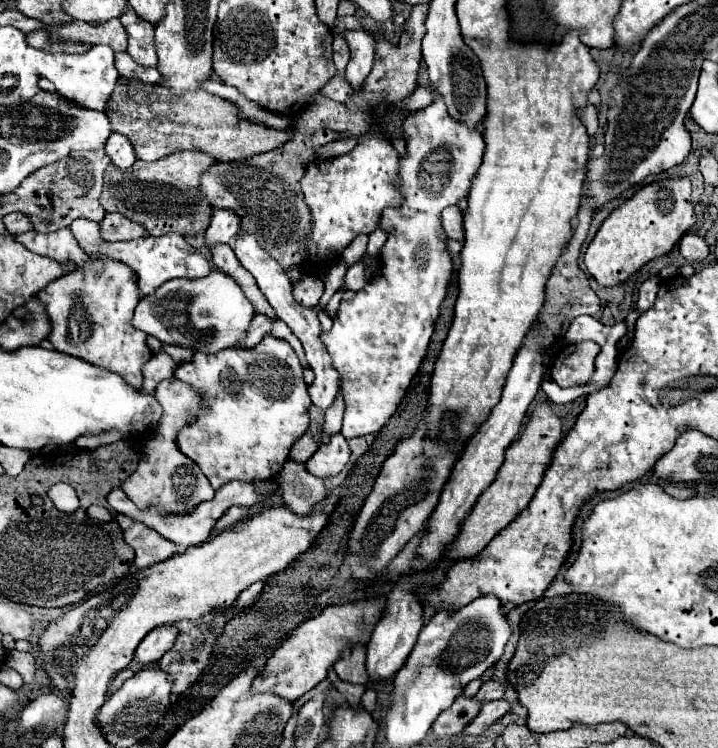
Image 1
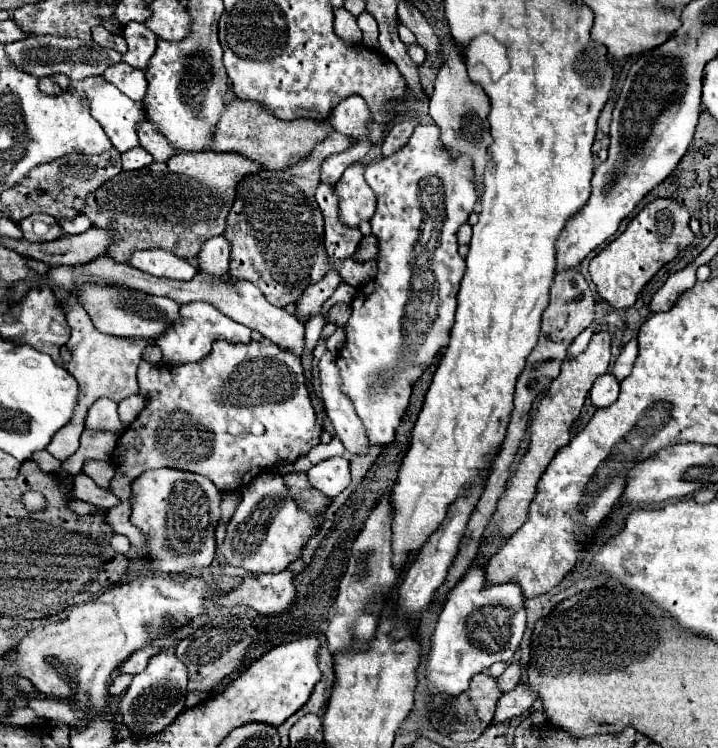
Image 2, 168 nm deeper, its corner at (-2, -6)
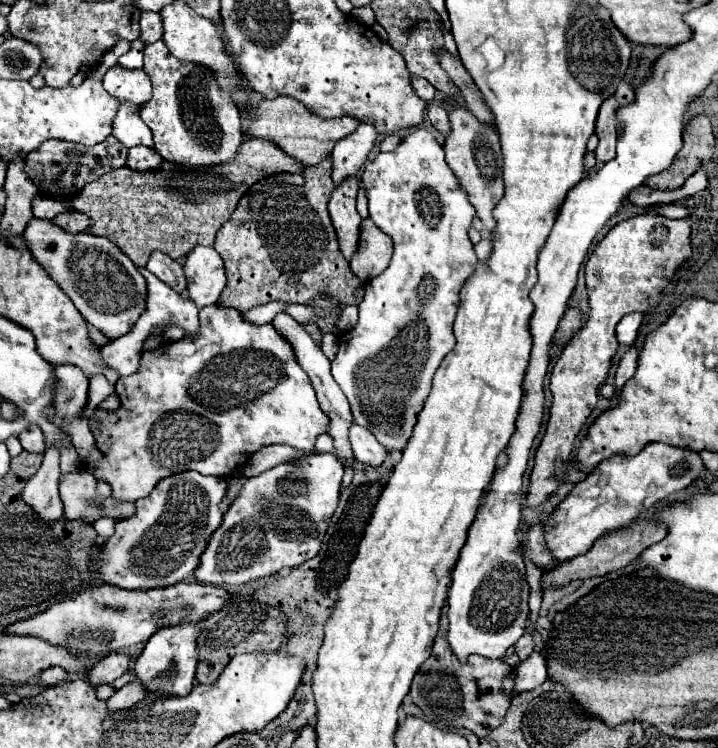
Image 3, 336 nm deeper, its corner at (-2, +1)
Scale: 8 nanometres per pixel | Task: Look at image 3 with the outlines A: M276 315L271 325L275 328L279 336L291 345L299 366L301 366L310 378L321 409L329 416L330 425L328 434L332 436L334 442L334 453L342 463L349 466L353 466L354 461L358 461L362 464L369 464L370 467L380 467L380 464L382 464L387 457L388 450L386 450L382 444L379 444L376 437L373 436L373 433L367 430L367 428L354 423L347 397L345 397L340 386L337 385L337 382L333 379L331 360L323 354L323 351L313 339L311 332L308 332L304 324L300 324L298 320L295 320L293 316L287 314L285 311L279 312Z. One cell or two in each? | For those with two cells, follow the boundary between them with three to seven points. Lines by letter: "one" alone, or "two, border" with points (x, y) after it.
A: two, border (353, 423), (348, 427), (347, 439), (354, 460)

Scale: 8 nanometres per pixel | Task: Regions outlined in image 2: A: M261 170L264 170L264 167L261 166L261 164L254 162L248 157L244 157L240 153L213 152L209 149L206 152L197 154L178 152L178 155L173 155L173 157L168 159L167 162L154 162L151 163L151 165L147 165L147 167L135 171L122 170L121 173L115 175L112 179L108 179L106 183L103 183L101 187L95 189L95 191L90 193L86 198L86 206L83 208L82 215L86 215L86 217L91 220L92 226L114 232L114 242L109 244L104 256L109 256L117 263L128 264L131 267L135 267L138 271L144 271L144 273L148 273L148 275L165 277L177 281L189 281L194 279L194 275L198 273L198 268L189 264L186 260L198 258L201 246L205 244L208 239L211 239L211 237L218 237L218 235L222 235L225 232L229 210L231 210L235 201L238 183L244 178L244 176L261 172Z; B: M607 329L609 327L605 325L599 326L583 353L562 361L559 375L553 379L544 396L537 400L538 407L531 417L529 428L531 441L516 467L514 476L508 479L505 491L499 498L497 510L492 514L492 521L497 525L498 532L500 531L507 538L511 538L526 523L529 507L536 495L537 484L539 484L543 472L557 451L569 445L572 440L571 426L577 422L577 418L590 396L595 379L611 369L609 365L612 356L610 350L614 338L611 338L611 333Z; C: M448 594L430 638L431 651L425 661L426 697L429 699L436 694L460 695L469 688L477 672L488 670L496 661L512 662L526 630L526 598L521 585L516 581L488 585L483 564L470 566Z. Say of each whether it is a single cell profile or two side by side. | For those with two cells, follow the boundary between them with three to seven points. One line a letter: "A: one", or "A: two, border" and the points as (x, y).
A: two, border (185, 260), (168, 250), (149, 248), (136, 250), (128, 258), (128, 263)
B: one
C: one

